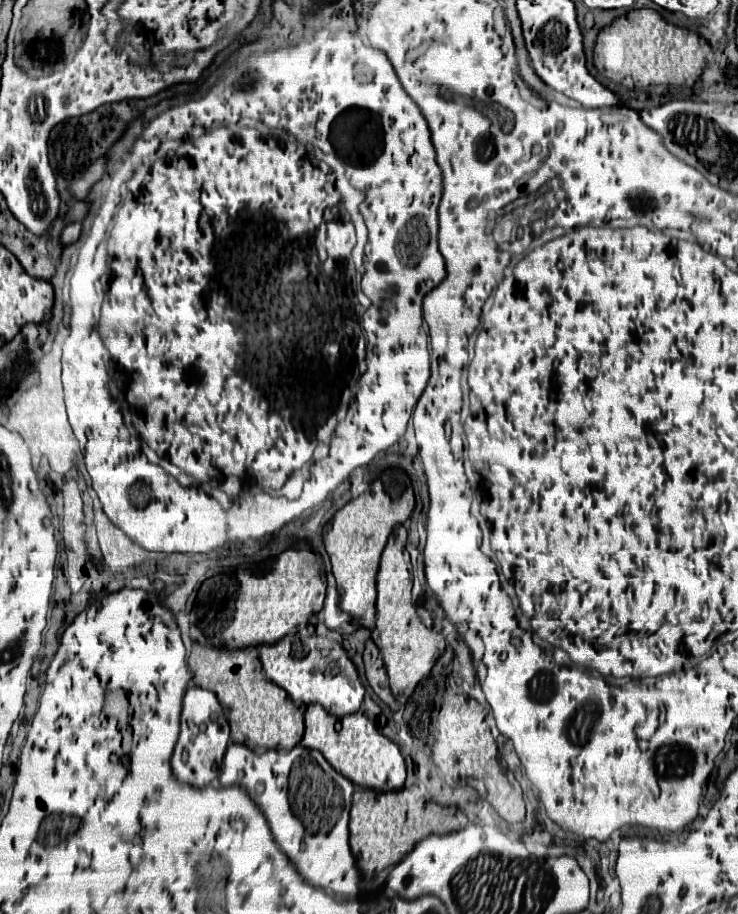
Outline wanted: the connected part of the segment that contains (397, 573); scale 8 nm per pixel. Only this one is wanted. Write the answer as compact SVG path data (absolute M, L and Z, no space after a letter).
M398 526L382 552L380 570L378 570L378 620L372 630L372 640L378 644L384 656L384 664L390 678L392 694L400 704L404 704L418 682L430 674L432 666L444 652L444 636L434 628L426 628L424 622L416 614L416 606L410 598L412 590L412 564L406 552L406 528Z

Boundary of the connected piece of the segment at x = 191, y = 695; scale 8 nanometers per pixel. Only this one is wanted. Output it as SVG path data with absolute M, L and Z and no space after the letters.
M190 688L184 696L184 710L182 710L182 730L178 744L172 756L172 770L174 776L190 786L202 788L218 778L220 764L226 754L226 746L230 740L230 726L224 716L224 708L214 692L204 688Z

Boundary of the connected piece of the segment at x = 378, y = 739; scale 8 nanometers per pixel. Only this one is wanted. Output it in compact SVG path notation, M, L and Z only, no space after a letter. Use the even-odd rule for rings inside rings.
M310 704L304 718L306 732L300 744L320 750L324 758L328 758L328 762L336 766L336 770L340 770L346 778L352 778L354 784L374 790L398 790L400 786L404 786L407 776L406 764L398 746L386 736L382 736L372 724L372 720L362 716L362 712L336 718L328 714L320 704ZM390 774L394 774L394 780L390 778Z

